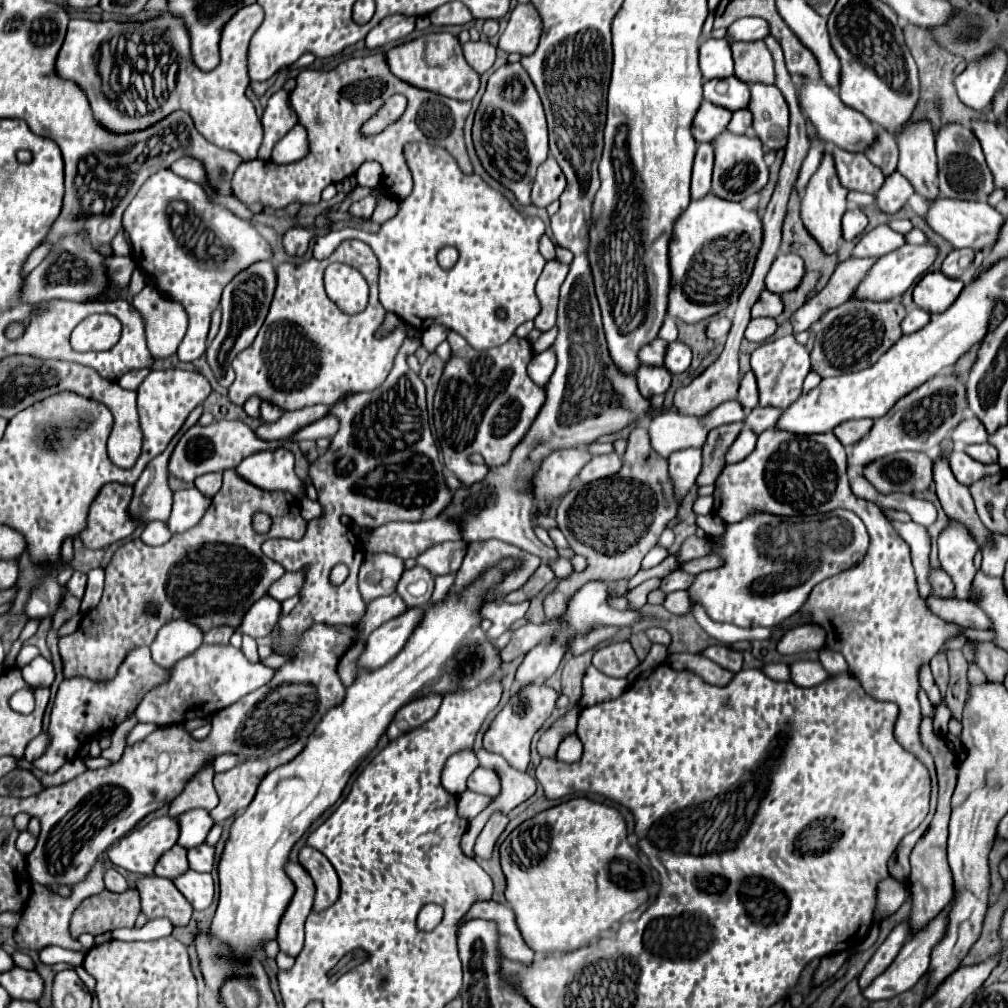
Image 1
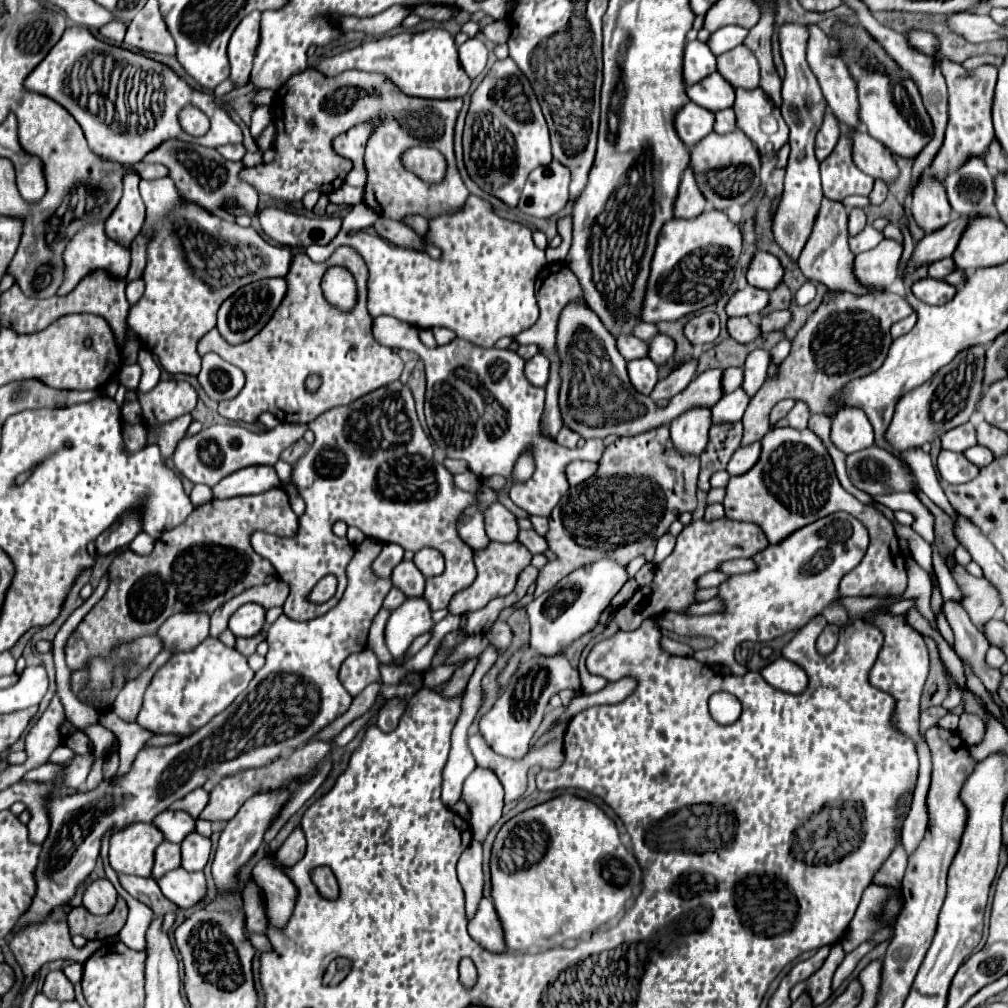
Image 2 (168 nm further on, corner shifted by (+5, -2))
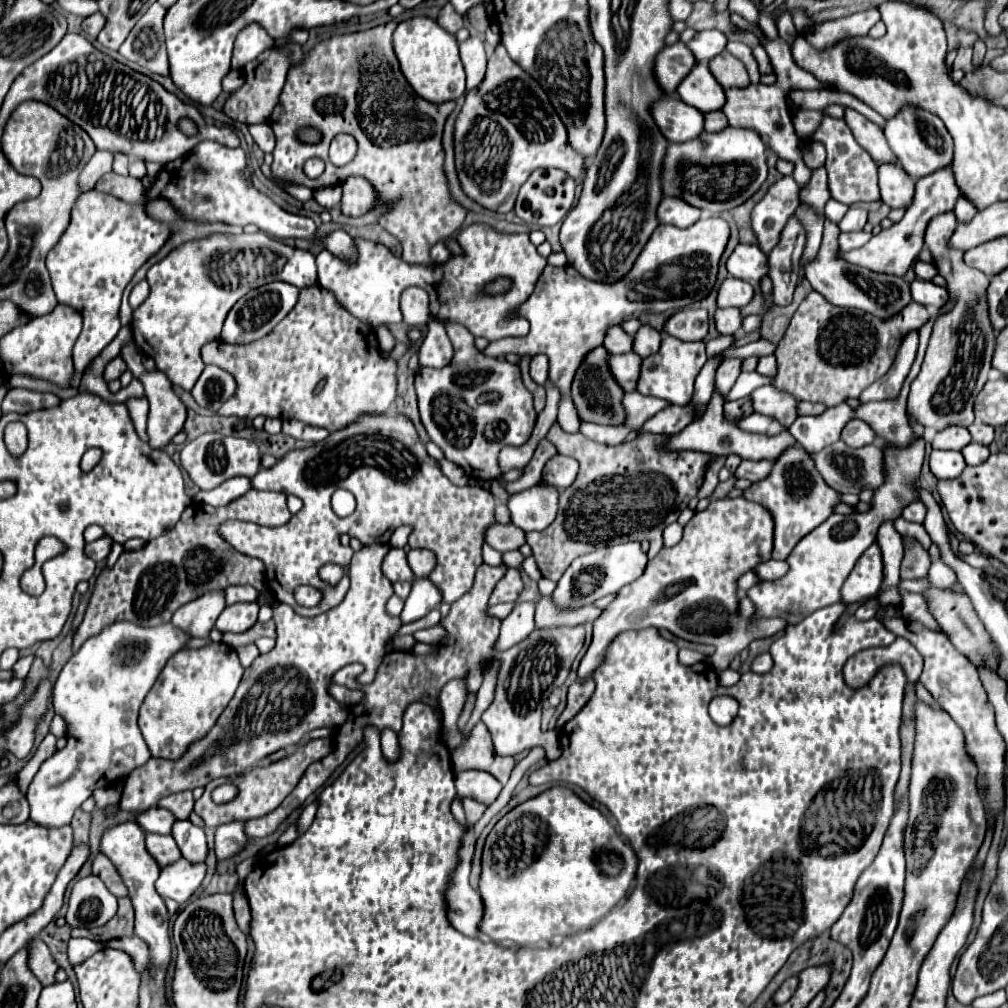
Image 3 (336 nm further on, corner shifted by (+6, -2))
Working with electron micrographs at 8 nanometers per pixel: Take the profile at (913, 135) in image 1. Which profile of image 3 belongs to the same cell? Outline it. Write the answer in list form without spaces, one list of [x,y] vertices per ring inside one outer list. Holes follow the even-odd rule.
[[[945,212],[935,216],[925,232],[925,244],[933,254],[933,264],[945,278],[945,288],[955,304],[949,312],[937,316],[921,372],[911,382],[911,392],[907,398],[909,414],[913,414],[925,428],[935,430],[945,430],[947,426],[969,426],[973,422],[973,400],[987,382],[987,372],[991,368],[991,356],[995,350],[993,338],[997,336],[989,324],[989,306],[985,300],[989,276],[985,276],[981,270],[969,268],[963,262],[963,252],[949,246],[949,236],[955,232],[955,228],[955,214]],[[959,326],[963,336],[963,352],[959,348]]]

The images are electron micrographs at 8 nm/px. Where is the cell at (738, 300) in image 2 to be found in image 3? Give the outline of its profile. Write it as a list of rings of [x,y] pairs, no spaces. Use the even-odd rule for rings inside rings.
[[[733,276],[725,278],[723,284],[719,286],[719,294],[717,294],[717,306],[719,308],[741,308],[745,306],[749,300],[753,298],[753,288],[749,282],[745,280],[737,280]]]

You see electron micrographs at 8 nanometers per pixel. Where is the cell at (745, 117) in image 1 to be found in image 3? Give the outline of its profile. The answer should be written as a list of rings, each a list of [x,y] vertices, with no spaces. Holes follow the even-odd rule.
[[[713,110],[713,112],[707,112],[705,114],[705,132],[719,132],[727,126],[727,118],[721,110]]]

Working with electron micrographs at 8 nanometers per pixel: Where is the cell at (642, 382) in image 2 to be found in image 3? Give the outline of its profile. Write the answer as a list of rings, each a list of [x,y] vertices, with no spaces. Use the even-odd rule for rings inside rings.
[[[627,352],[621,356],[609,354],[609,372],[613,372],[613,378],[625,392],[633,392],[639,380],[639,366],[641,358],[635,352]]]

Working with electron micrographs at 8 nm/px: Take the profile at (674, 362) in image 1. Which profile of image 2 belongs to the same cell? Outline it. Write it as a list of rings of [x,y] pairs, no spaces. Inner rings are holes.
[[[658,334],[650,342],[648,358],[652,358],[656,362],[656,366],[662,366],[662,364],[668,364],[674,358],[674,352],[676,352],[674,340],[666,334]]]

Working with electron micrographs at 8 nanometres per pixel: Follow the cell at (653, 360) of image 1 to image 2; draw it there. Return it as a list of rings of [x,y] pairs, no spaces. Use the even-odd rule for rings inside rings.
[[[618,336],[616,342],[618,342],[618,350],[628,362],[648,356],[648,344],[636,336]]]

